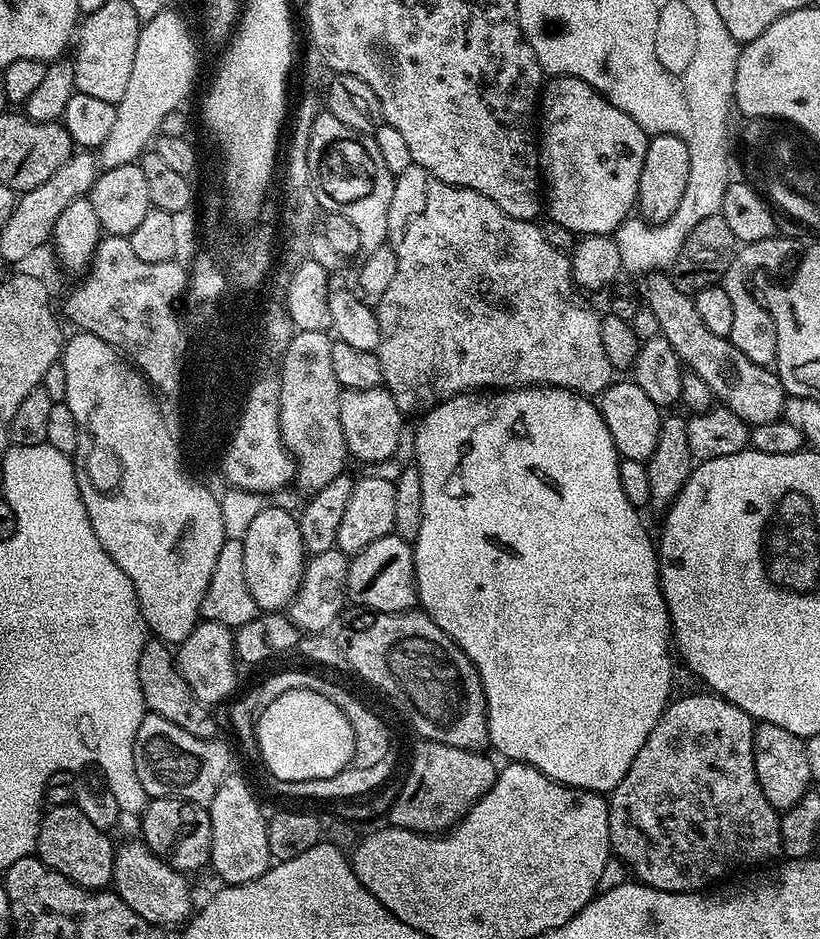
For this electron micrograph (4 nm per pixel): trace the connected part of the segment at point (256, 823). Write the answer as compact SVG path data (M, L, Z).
M230 774L218 786L211 804L207 805L212 827L210 868L224 879L225 885L241 884L258 878L273 863L268 841L266 812L260 809L252 788L236 774Z

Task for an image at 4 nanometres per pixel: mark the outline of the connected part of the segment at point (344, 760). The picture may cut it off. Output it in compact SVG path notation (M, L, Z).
M311 686L302 690L286 690L286 694L278 694L256 723L256 746L258 756L264 759L268 767L267 775L286 782L306 782L307 779L330 778L343 768L352 764L354 754L354 730L350 730L350 722L346 722L346 714L330 702L321 692L315 692Z

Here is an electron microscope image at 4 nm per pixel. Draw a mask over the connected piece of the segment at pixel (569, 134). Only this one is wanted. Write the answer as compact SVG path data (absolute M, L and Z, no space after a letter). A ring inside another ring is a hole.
M551 77L538 96L538 147L542 184L546 189L547 215L554 222L566 226L566 230L580 236L615 233L618 225L629 219L636 208L638 178L642 174L649 139L648 133L641 130L630 114L622 114L618 106L582 82L582 78Z

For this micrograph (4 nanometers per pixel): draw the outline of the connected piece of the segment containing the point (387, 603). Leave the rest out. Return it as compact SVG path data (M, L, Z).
M395 534L370 542L351 557L348 566L348 600L369 612L406 612L418 604L413 545Z

